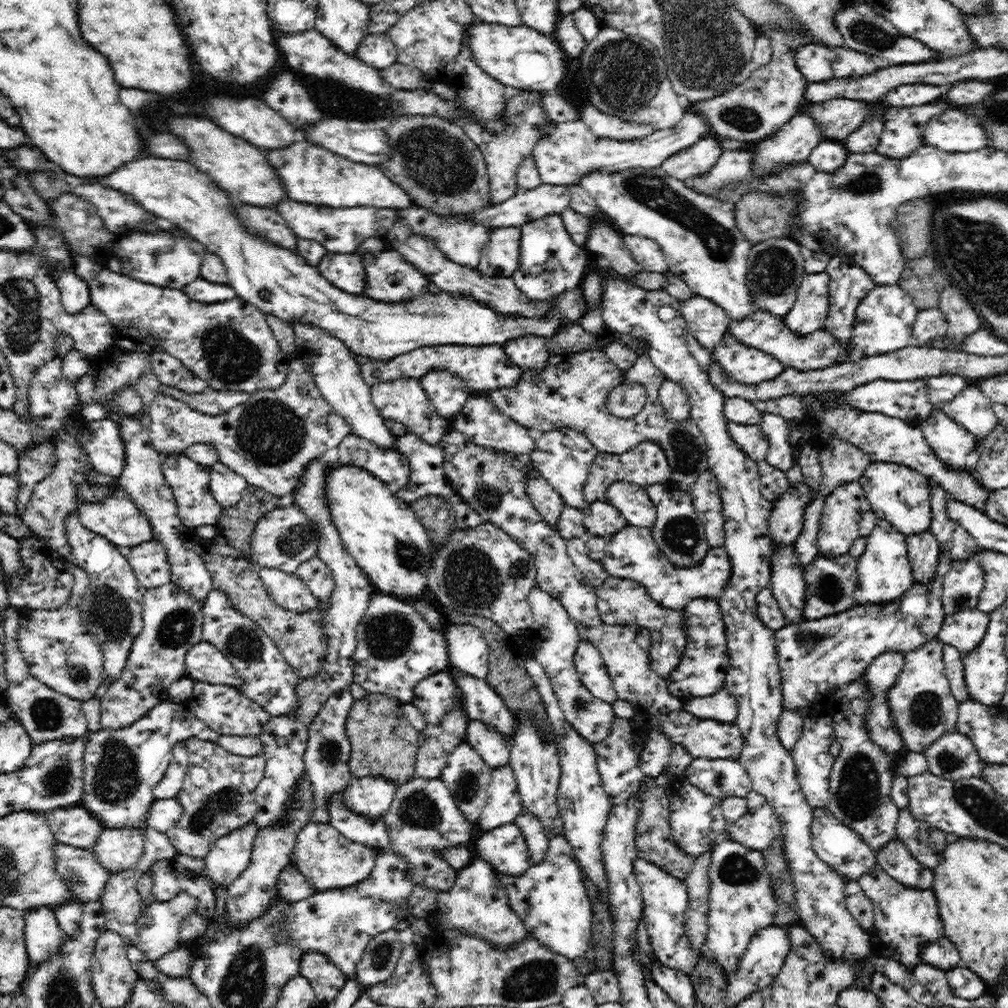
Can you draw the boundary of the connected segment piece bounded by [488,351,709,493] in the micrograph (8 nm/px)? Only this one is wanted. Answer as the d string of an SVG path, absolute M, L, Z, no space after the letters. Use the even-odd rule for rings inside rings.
M603 351L550 354L544 370L524 369L520 384L490 391L488 397L498 411L516 424L541 434L559 428L584 433L599 453L622 454L638 444L652 441L664 451L671 468L671 485L689 492L699 474L709 470L707 445L698 425L691 419L670 421L659 401L659 388L666 376L654 366L649 356L638 355L634 366L620 370ZM626 380L642 385L647 392L644 408L631 419L620 419L608 412L608 394Z

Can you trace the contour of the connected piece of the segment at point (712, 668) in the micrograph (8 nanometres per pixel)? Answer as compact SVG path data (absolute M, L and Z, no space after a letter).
M695 598L682 610L685 618L688 644L680 664L666 678L672 696L682 700L692 697L710 696L725 686L725 674L729 667L727 638L724 621L716 599Z

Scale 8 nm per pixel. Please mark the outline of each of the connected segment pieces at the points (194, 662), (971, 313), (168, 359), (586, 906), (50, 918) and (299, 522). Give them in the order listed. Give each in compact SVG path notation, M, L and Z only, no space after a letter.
M202 641L195 644L185 656L186 676L210 684L238 688L242 681L234 665L213 644Z
M954 284L941 290L938 308L946 316L949 327L946 338L953 340L953 351L962 350L962 340L982 329L979 315Z
M162 350L150 355L152 371L163 386L177 388L186 394L198 394L206 390L206 381L196 377L170 353Z
M551 836L546 859L531 865L520 876L501 874L500 883L506 889L510 907L522 920L528 934L534 935L540 944L571 961L580 958L588 950L591 940L593 911L583 869L577 863L573 847L564 836Z
M42 906L27 911L25 917L24 938L28 953L29 975L32 968L46 962L54 956L56 948L62 944L65 934L58 925L54 910L50 906Z
M294 502L267 512L255 524L251 534L251 561L258 567L277 568L295 574L302 562L317 554L318 530L304 511Z

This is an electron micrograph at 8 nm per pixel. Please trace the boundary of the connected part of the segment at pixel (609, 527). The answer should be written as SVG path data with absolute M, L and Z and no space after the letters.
M606 500L589 503L583 513L584 526L590 536L611 537L615 532L630 526L620 511Z

